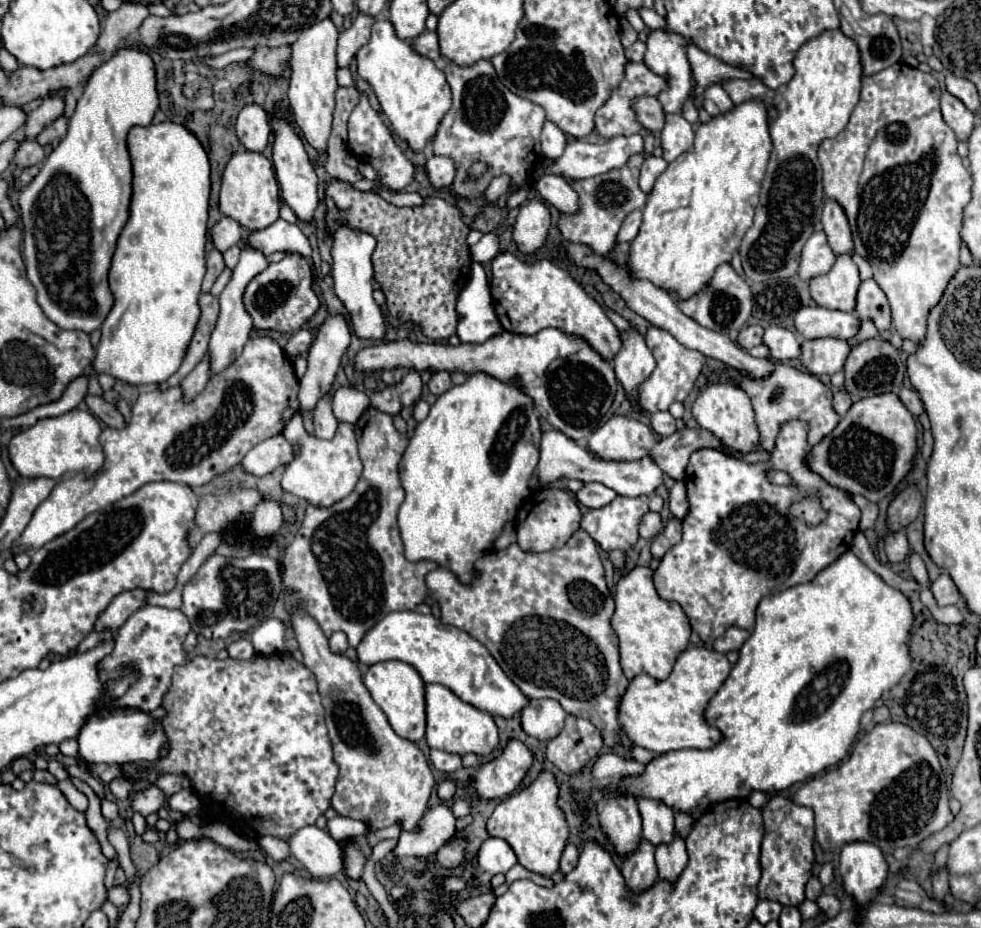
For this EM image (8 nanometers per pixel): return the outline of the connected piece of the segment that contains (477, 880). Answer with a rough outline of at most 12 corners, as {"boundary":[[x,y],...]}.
{"boundary":[[486,839],[478,851],[474,887],[516,865],[504,839]]}

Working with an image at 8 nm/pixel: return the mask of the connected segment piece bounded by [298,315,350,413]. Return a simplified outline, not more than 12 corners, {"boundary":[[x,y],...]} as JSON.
{"boundary":[[342,317],[322,323],[300,379],[300,413],[330,391],[350,329]]}

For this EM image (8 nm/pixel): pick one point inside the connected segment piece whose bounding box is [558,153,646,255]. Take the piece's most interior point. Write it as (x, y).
(601, 213)

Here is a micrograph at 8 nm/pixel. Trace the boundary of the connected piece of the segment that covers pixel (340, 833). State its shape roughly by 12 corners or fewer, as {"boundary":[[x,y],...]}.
{"boundary":[[348,817],[328,821],[328,833],[336,841],[366,835],[362,821]]}

